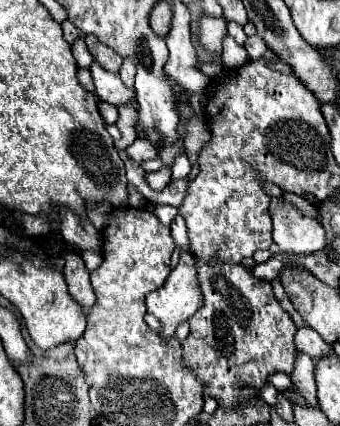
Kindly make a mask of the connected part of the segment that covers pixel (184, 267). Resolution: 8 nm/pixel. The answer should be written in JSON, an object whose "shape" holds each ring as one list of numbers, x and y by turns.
{"shape":[[182,252,180,262,172,270,172,274,168,276,166,284,146,296,148,312,154,314,162,322,162,332,160,332,162,338,174,336,174,330,178,328,178,324,186,322,202,306,202,294,198,290,198,278,196,276,198,276,196,274,196,258,190,252]]}

